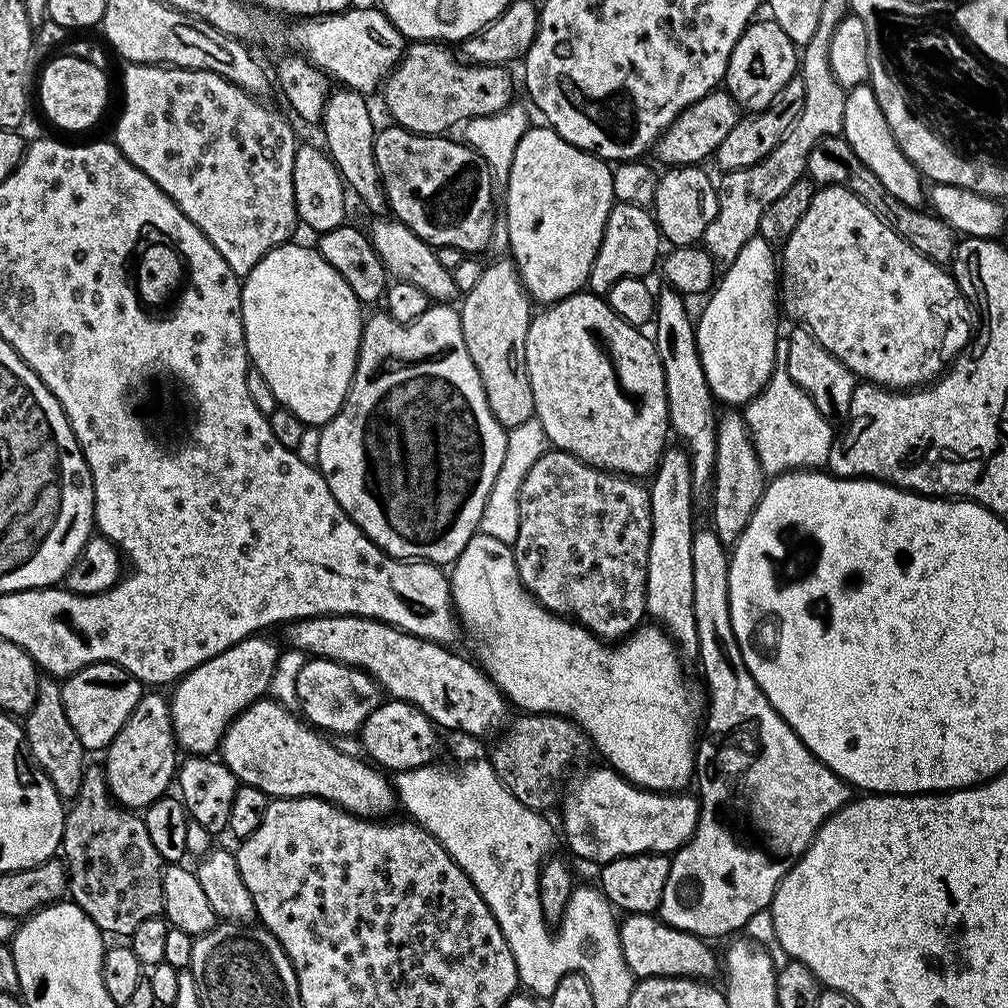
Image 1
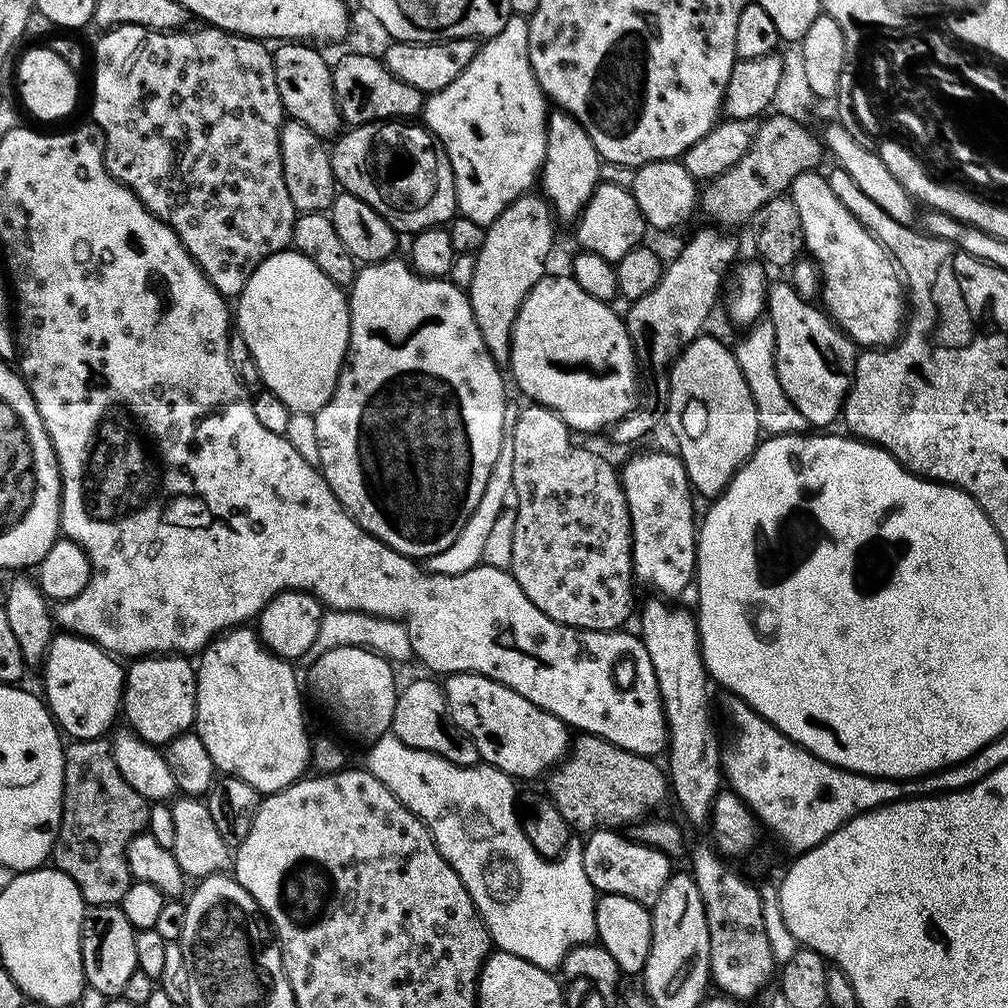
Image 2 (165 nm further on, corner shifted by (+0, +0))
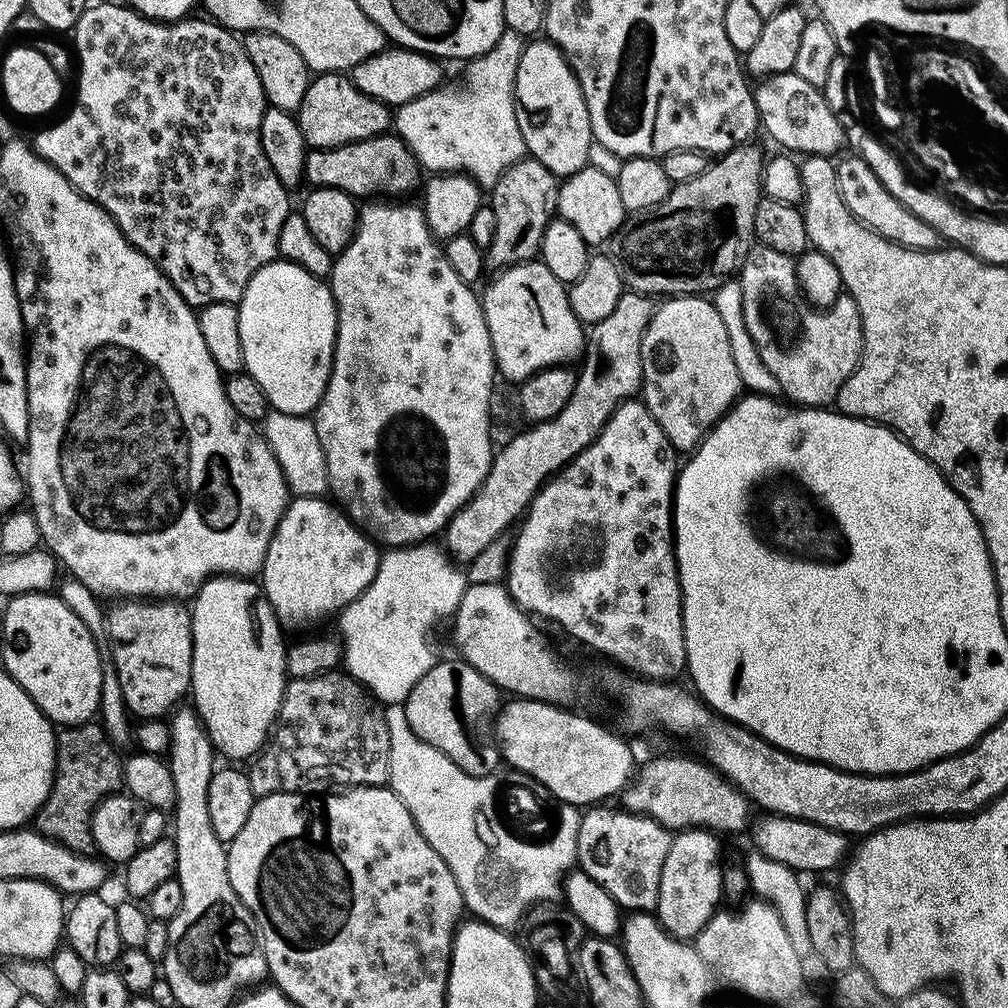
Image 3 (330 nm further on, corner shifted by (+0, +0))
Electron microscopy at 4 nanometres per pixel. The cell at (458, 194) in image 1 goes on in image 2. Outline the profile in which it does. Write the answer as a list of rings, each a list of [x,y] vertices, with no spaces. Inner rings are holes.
[[[377,122],[375,124],[357,124],[349,127],[343,134],[335,137],[334,143],[330,148],[330,155],[332,158],[332,169],[334,170],[334,178],[336,179],[337,185],[343,191],[354,194],[354,198],[362,198],[366,202],[366,206],[370,206],[384,221],[391,227],[395,228],[397,233],[404,234],[415,234],[426,230],[427,228],[438,228],[447,225],[448,219],[453,215],[457,215],[457,204],[455,196],[455,176],[454,170],[451,168],[450,158],[441,148],[440,142],[434,137],[432,132],[428,128],[421,126],[416,122]]]

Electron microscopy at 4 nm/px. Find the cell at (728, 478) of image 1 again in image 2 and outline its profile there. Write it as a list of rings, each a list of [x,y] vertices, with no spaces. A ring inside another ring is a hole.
[[[701,334],[689,342],[668,370],[666,425],[677,438],[678,455],[693,489],[699,495],[701,492],[705,501],[711,502],[726,490],[737,470],[752,457],[756,445],[762,439],[762,433],[754,397],[750,395],[750,386],[746,386],[746,378],[742,378],[742,366],[738,366],[735,351],[708,335]]]

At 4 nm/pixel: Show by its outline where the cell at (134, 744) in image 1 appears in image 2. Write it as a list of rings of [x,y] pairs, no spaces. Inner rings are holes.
[[[157,654],[141,656],[127,665],[122,716],[128,719],[127,727],[148,744],[167,746],[196,723],[196,668],[188,660],[184,654]]]

